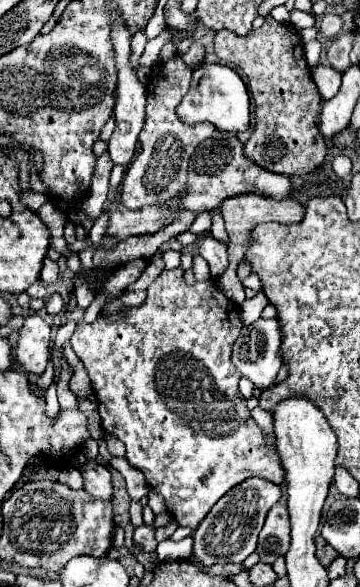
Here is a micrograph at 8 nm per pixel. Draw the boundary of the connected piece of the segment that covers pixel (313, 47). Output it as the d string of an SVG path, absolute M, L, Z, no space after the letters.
M317 39L307 41L305 55L307 55L307 63L309 63L309 65L317 65L317 61L319 61L319 41L317 41Z

